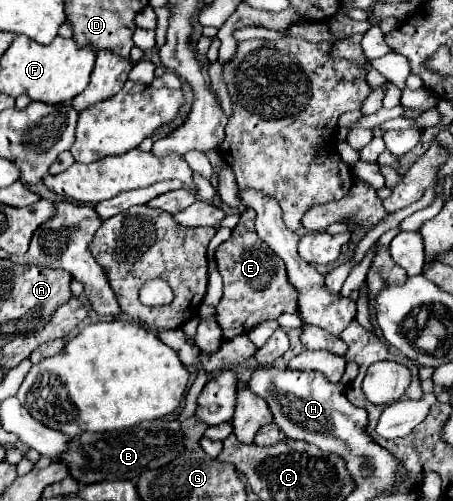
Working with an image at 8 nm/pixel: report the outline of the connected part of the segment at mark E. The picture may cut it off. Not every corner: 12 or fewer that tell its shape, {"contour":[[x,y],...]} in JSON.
{"contour":[[245,208],[217,248],[229,340],[297,310],[283,260]]}

